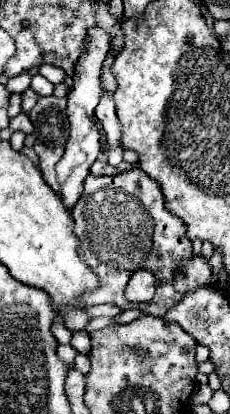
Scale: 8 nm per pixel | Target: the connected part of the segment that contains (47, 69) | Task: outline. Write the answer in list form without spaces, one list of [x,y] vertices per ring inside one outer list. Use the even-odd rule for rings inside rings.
[[[41,64],[39,66],[39,74],[45,76],[53,84],[59,84],[59,82],[65,80],[65,72],[61,68],[57,68],[57,66],[51,66],[51,64]]]

